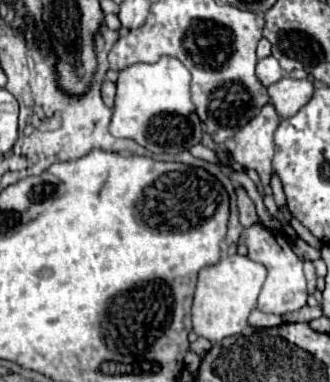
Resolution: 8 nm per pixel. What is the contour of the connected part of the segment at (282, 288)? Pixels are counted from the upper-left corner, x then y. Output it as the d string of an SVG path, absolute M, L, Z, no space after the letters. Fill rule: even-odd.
M254 224L242 232L242 244L248 246L248 258L268 268L266 282L258 296L258 310L282 316L306 306L308 290L306 290L306 278L302 272L302 258L294 254L290 240L282 232L274 232L264 224Z

